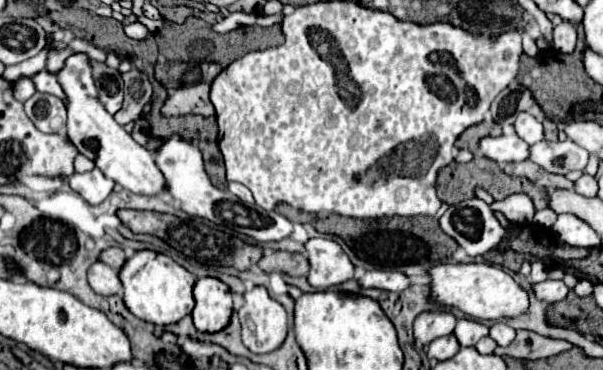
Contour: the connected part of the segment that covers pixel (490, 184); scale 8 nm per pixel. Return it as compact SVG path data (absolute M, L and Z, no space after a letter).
M476 158L474 162L470 164L458 164L458 162L450 162L448 166L444 166L440 172L438 172L438 198L446 204L454 204L454 202L462 202L466 198L474 198L474 188L480 186L484 188L486 192L490 192L494 196L494 200L504 200L506 196L510 194L516 194L516 192L522 192L522 194L528 194L534 204L536 204L536 210L542 210L546 208L546 190L542 188L536 188L530 180L522 178L522 182L512 182L510 176L506 176L494 162L486 160L486 158Z

